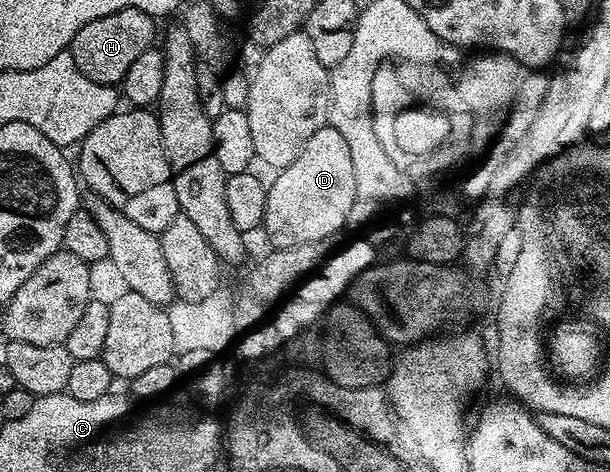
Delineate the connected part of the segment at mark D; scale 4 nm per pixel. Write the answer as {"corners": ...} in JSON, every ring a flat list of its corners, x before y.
{"corners":[[329,126,316,130,308,138,304,150,292,166,281,169,266,189,266,209,262,228,274,248,304,246,304,242,320,242,343,228,348,210,359,200,356,174,352,167,352,153,340,130]]}

